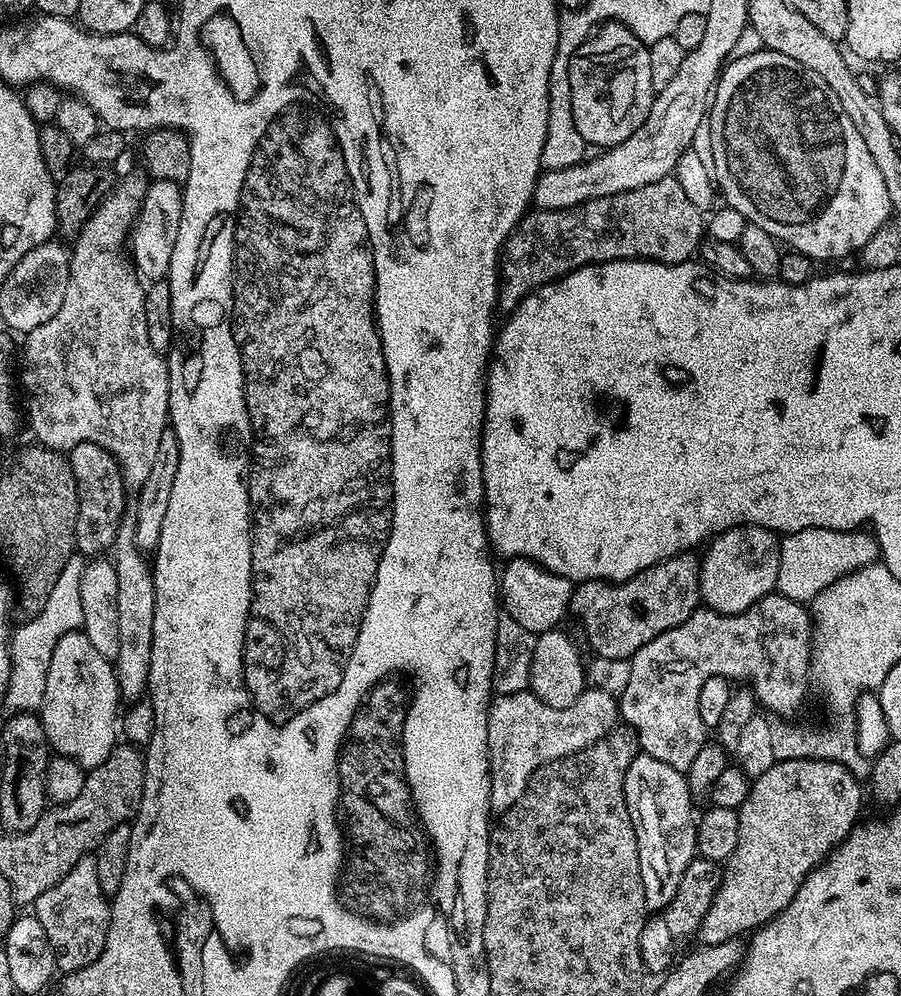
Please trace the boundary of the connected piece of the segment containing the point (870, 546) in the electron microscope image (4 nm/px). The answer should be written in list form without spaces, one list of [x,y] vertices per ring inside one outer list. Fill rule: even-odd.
[[[807,528],[789,532],[780,540],[776,592],[791,600],[811,602],[818,594],[822,594],[822,590],[834,586],[834,582],[846,574],[879,560],[880,544],[868,530],[847,532]]]

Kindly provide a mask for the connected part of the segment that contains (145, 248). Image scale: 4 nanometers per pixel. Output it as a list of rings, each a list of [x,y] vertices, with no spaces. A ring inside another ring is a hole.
[[[152,180],[146,194],[140,199],[136,220],[126,237],[126,248],[141,281],[151,282],[167,277],[170,258],[174,254],[174,242],[178,238],[178,222],[182,222],[183,201],[181,185],[165,180]]]

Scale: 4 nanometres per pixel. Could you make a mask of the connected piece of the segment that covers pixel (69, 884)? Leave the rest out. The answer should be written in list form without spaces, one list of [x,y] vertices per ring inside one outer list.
[[[95,855],[82,857],[79,862],[46,894],[42,894],[34,905],[34,914],[50,938],[50,946],[56,955],[56,966],[61,973],[77,972],[90,966],[102,954],[106,946],[106,934],[110,922],[109,897],[104,895],[102,886],[98,886],[98,866]]]

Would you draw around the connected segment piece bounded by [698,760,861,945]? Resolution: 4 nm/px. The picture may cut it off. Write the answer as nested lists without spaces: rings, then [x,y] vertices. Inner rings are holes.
[[[777,760],[766,774],[751,781],[748,797],[738,809],[738,846],[723,865],[720,885],[714,894],[710,910],[700,923],[698,940],[703,944],[721,944],[763,928],[798,894],[805,878],[813,868],[827,860],[856,827],[860,816],[861,781],[844,764],[833,760]]]

